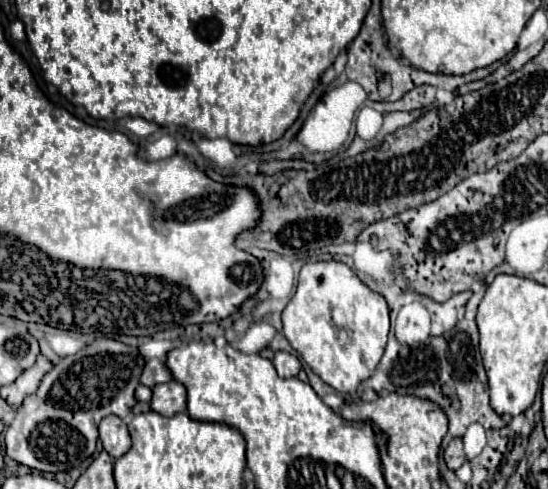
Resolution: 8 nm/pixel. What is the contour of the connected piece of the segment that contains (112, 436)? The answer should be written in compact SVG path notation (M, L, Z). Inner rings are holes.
M106 416L100 422L100 440L112 458L120 458L130 450L130 434L122 418Z

